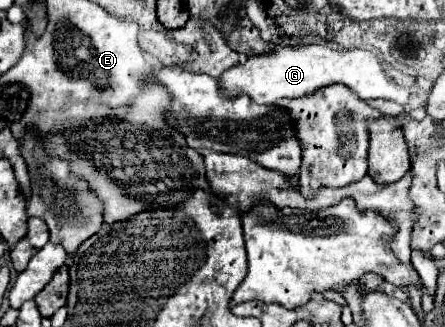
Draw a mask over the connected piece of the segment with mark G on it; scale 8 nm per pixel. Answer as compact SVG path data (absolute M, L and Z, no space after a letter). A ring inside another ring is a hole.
M305 45L305 47L277 47L277 51L269 55L253 55L249 57L243 65L235 65L229 71L225 71L219 77L221 89L227 95L249 95L255 99L255 103L275 103L279 99L297 99L297 97L307 97L321 87L327 87L331 83L341 83L349 87L359 99L389 99L405 107L405 113L411 115L413 119L421 121L427 115L427 99L429 91L419 87L417 83L405 87L395 81L391 81L383 67L381 61L373 51L365 49L351 49L351 51L337 51L327 45Z

